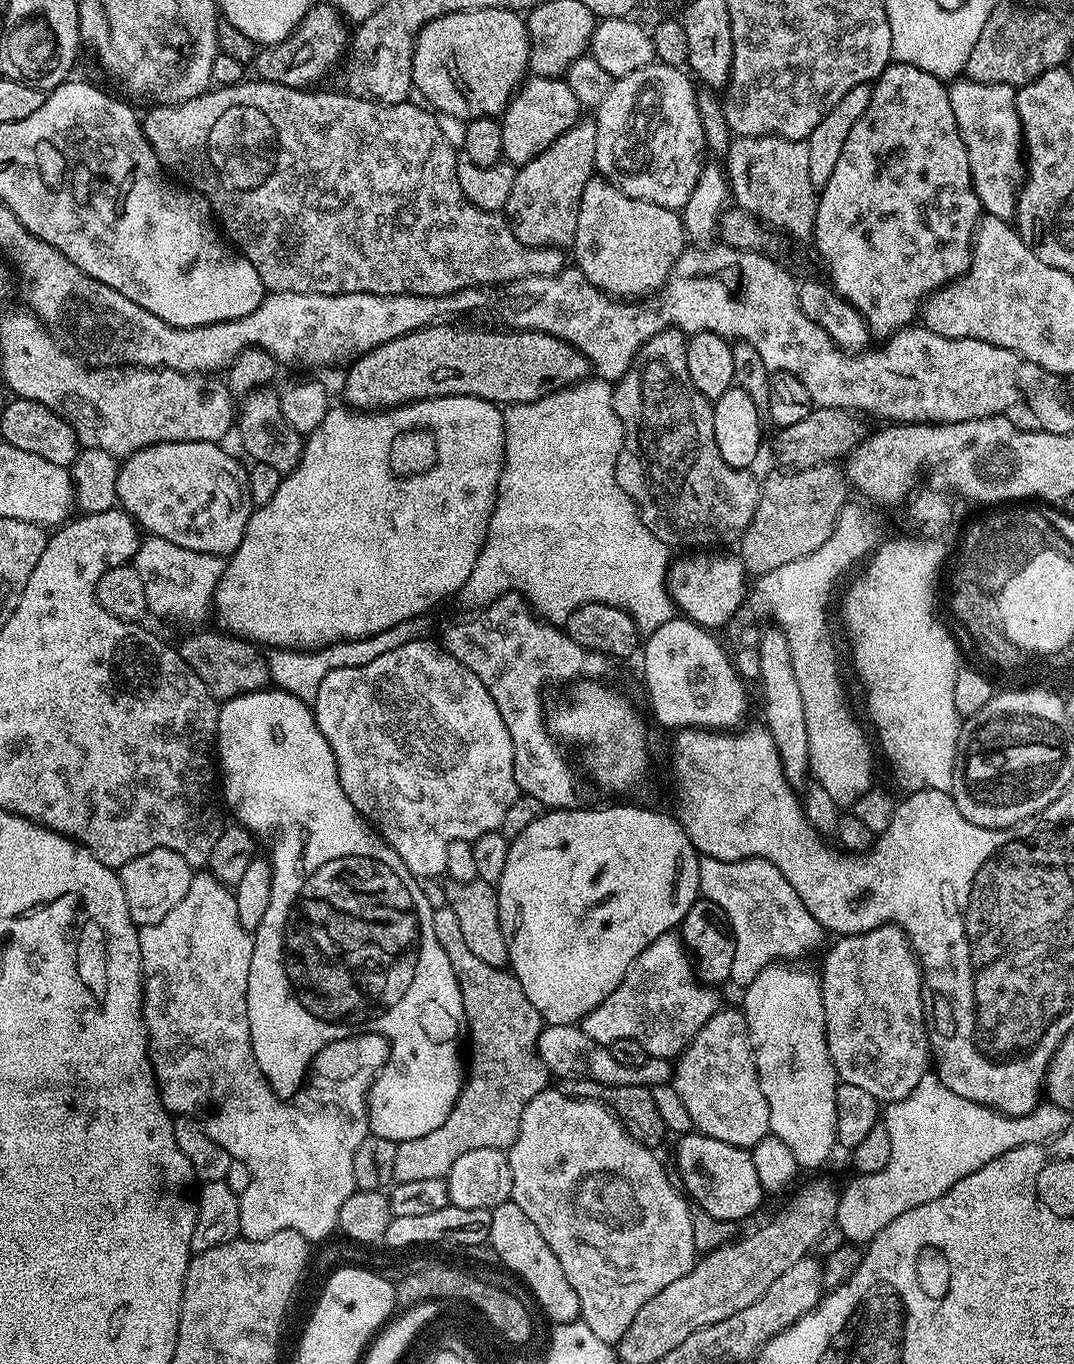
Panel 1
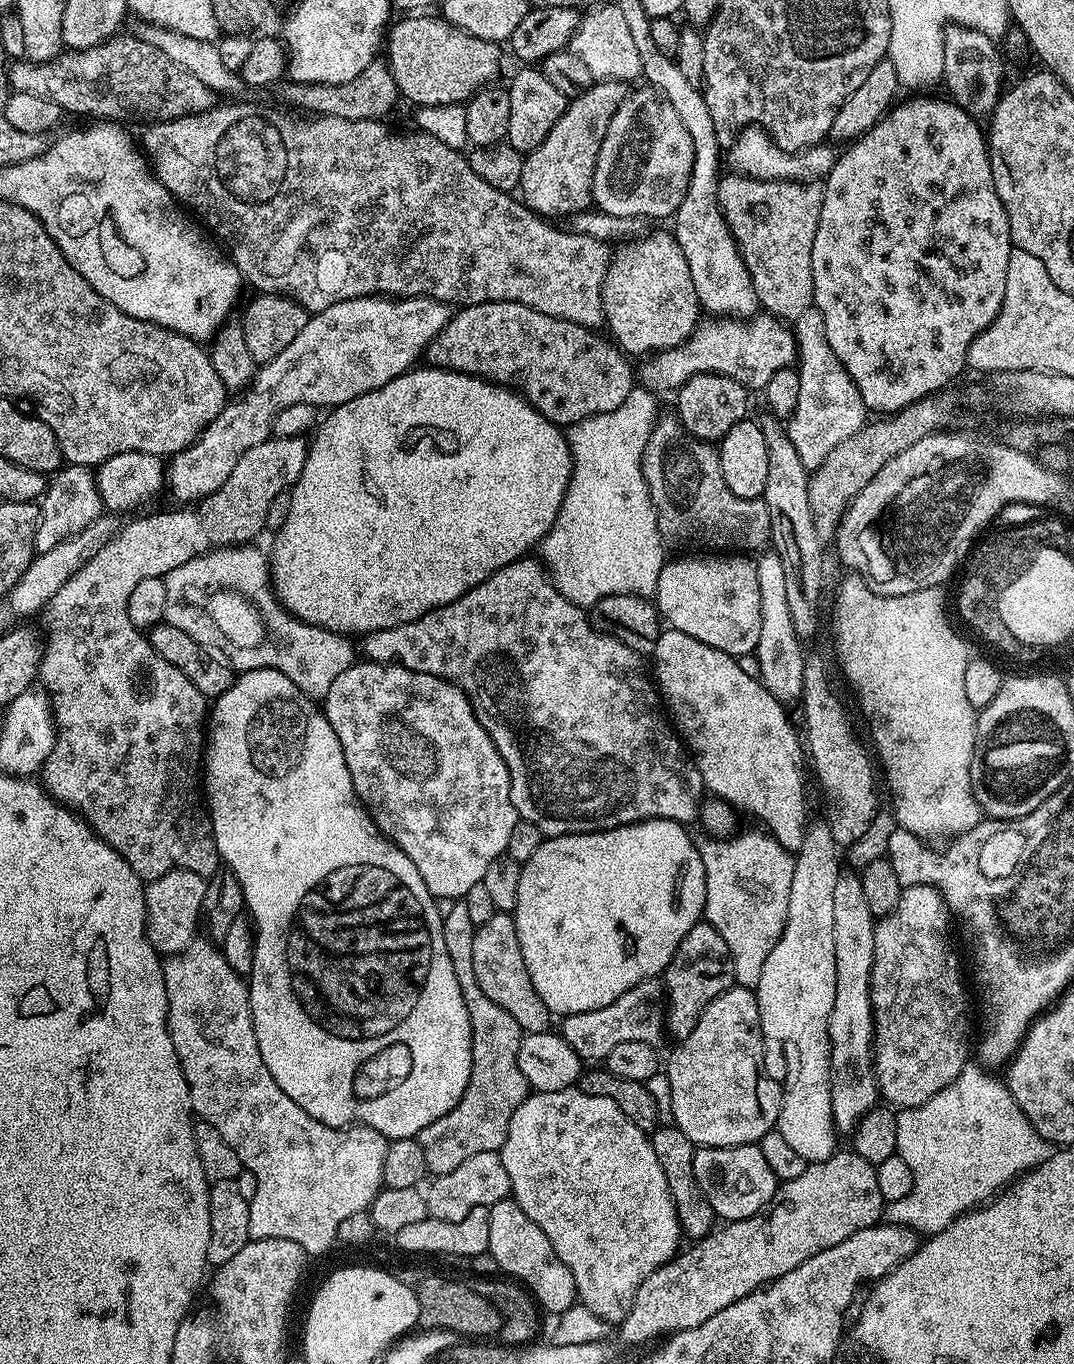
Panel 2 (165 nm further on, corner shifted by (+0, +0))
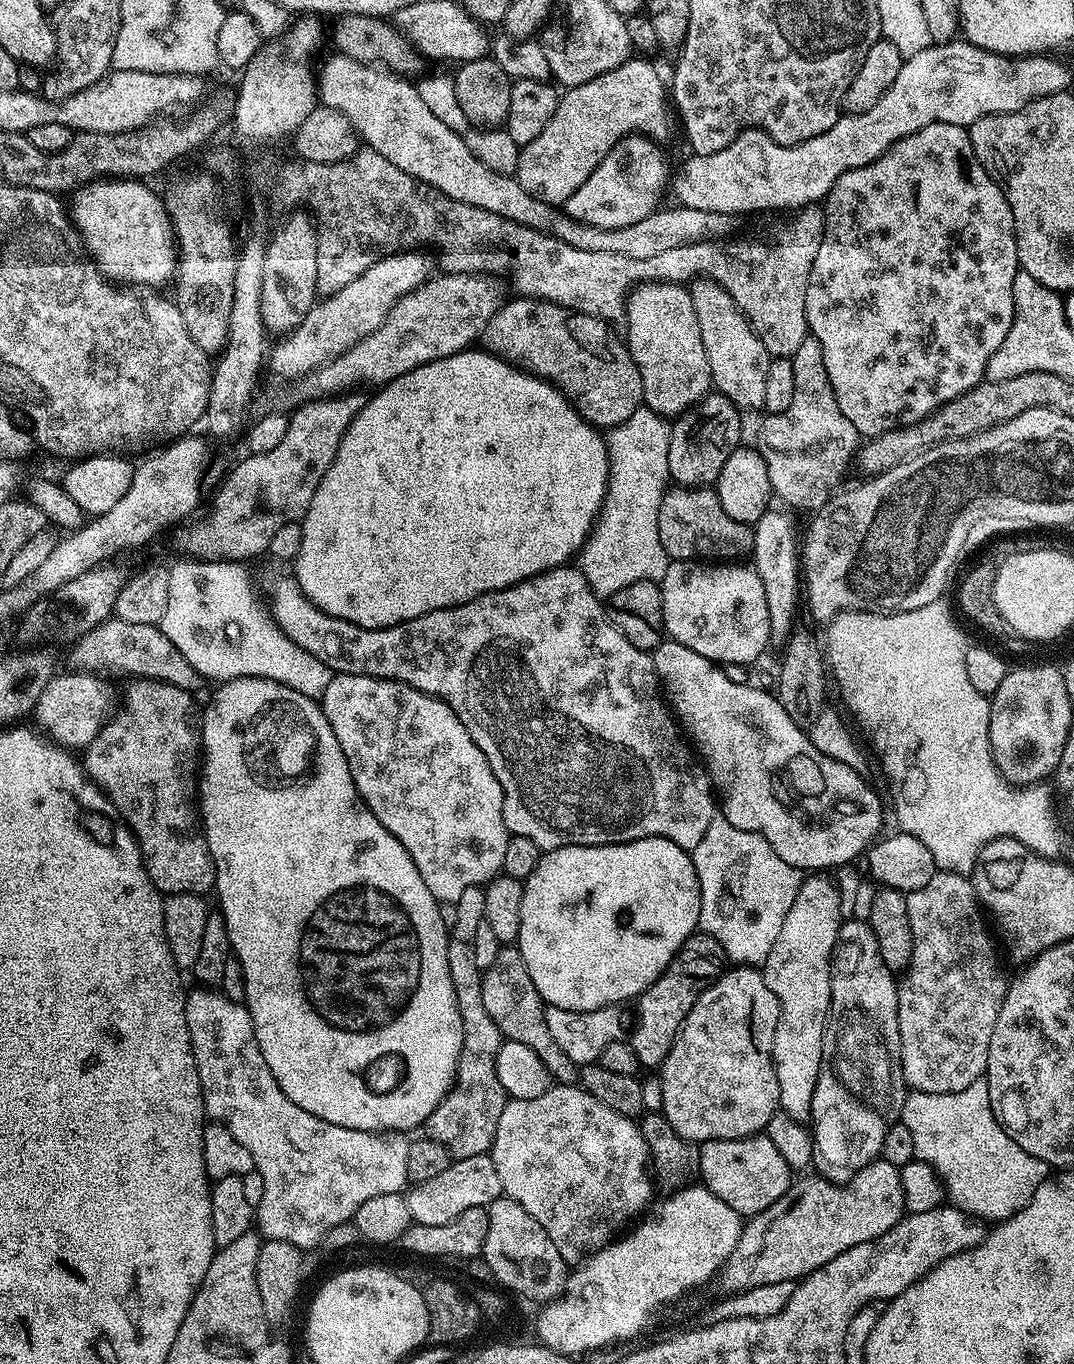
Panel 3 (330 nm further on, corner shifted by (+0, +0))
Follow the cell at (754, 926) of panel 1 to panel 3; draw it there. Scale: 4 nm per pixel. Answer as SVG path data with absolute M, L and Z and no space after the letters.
M723 814L716 815L714 822L710 822L706 834L702 834L702 842L691 849L690 855L700 883L699 931L714 938L733 965L762 966L774 946L774 941L778 939L778 933L782 931L786 914L790 914L790 906L794 906L794 898L798 898L798 890L806 878L805 873L790 866L790 862L778 858L778 854L774 854L774 846L770 846L766 838L756 832L730 826Z

